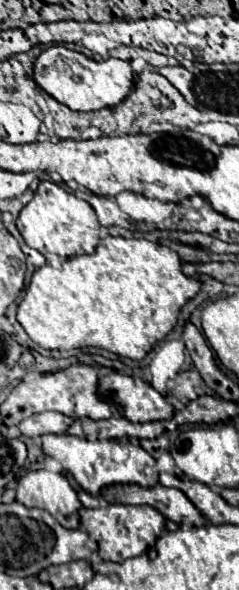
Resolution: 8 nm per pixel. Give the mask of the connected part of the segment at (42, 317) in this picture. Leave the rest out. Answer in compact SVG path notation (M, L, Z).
M108 236L90 256L68 258L58 270L48 264L38 268L18 304L16 318L32 342L48 350L104 348L130 360L142 360L156 342L166 338L178 320L180 308L194 298L198 290L200 282L182 274L180 258L170 248L144 238L126 240L122 236Z

